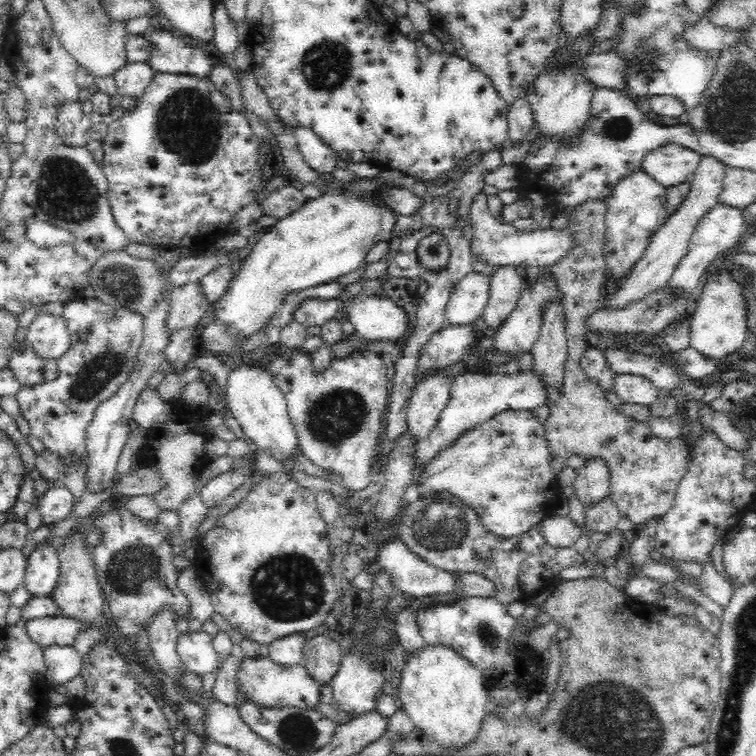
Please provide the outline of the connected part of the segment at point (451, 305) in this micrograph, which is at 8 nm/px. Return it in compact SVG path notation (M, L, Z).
M470 272L452 289L444 316L446 325L467 325L481 321L489 298L489 276Z

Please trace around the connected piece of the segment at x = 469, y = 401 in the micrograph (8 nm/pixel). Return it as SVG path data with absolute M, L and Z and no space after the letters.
M534 368L512 375L506 375L500 371L488 375L458 374L452 384L450 402L442 410L438 424L429 432L428 437L420 440L418 444L418 452L416 452L418 460L415 463L415 468L418 470L413 478L414 483L421 467L430 463L441 449L451 446L462 434L465 434L464 430L474 429L506 410L528 409L532 411L534 408L546 405L548 405L548 383L546 383L546 377L540 375Z

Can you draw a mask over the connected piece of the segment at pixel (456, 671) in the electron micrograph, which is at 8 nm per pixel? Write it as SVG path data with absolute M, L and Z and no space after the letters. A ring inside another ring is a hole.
M425 645L419 651L408 653L406 658L396 696L400 709L438 748L459 751L467 747L487 715L488 691L480 670L444 645Z

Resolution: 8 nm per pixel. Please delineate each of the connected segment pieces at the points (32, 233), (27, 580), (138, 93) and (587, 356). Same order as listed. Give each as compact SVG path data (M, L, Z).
M35 216L24 218L22 222L24 222L24 230L28 242L38 246L38 248L48 249L68 242L68 240L74 240L74 235L68 229L58 228Z
M47 539L45 542L38 544L37 548L34 549L26 558L23 585L27 588L32 597L50 597L50 594L52 594L52 590L54 590L54 586L56 586L56 582L60 574L59 568L59 551L52 548L52 544L50 544Z
M148 62L126 63L122 69L115 72L114 80L117 93L130 98L141 99L148 85L154 78L155 71Z
M589 346L580 359L580 366L590 381L596 382L602 390L614 391L614 382L618 373L614 373L607 365L604 351Z

